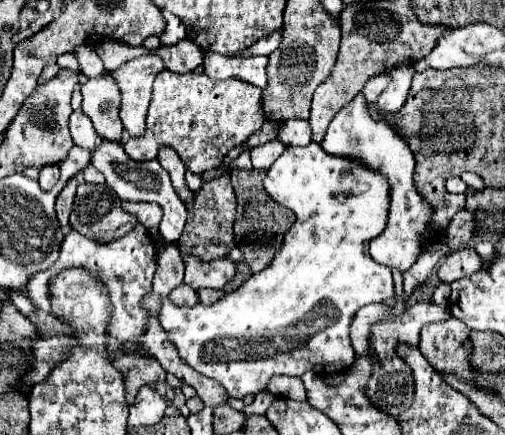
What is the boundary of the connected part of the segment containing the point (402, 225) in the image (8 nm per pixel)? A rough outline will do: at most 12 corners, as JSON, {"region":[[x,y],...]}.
{"region":[[363,93],[333,117],[325,151],[391,185],[377,263],[407,271],[433,213],[413,185],[415,159]]}

